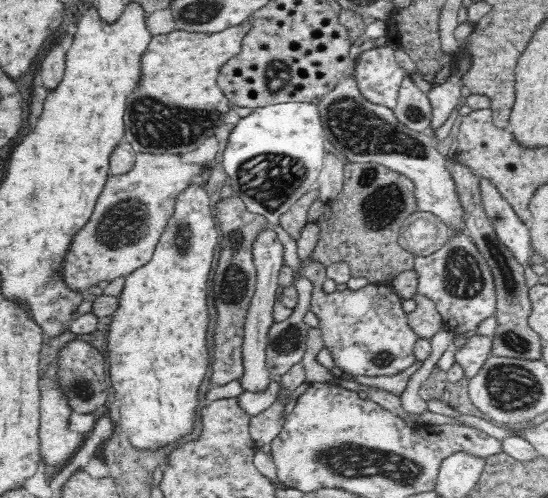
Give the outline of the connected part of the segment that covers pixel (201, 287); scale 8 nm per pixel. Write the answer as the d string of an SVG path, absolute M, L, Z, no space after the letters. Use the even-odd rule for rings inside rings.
M196 180L179 195L174 215L168 222L152 261L126 276L117 311L109 325L107 349L109 353L110 387L114 388L115 404L119 412L116 425L126 433L130 445L138 451L158 451L180 443L194 435L200 407L200 385L210 367L208 327L208 279L218 245L218 231L210 210L210 200L203 181Z

